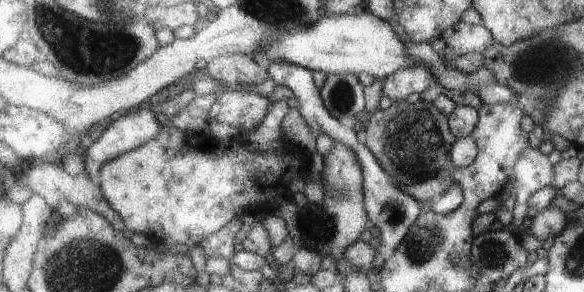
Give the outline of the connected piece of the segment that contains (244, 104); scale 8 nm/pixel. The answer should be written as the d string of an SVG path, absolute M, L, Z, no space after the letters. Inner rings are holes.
M226 91L210 109L213 122L224 122L245 133L251 127L257 128L271 112L272 100L258 93L248 91Z

